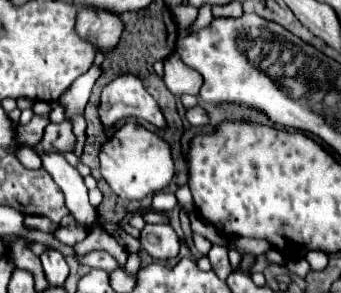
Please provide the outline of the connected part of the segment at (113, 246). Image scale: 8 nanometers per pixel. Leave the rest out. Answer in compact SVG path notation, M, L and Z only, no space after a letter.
M96 227L96 229L90 229L86 239L76 243L76 249L78 249L78 255L84 255L88 251L94 251L94 249L102 249L106 253L110 253L112 257L116 257L118 265L124 267L124 261L128 259L128 251L102 227Z

